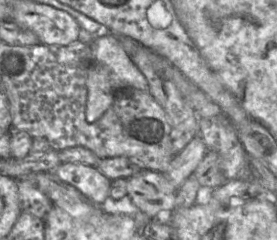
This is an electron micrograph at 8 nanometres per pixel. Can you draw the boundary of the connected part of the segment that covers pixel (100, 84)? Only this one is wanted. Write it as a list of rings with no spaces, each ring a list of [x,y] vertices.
[[[103,30],[96,34],[95,39],[89,44],[92,63],[87,73],[87,102],[85,117],[88,123],[97,121],[111,106],[115,93],[126,88],[134,88],[141,91],[149,91],[149,85],[145,76],[139,71],[135,64],[122,47],[119,38]]]

